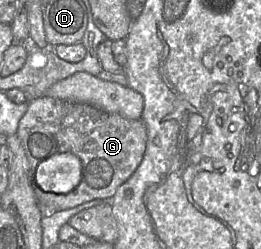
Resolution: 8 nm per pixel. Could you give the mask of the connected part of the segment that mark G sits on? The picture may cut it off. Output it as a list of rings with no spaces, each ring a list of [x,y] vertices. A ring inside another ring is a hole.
[[[49,96],[28,103],[28,109],[19,121],[17,135],[28,159],[30,182],[39,163],[53,154],[70,152],[81,161],[82,178],[71,192],[55,194],[33,187],[44,213],[70,209],[94,199],[111,199],[117,188],[137,169],[147,143],[147,131],[142,119],[131,120],[89,104]]]

